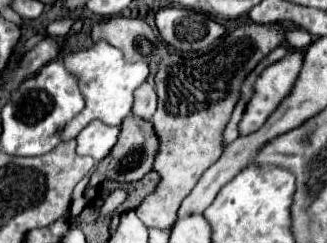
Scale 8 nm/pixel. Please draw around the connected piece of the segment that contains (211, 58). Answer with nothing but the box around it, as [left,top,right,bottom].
[92,17,286,227]

